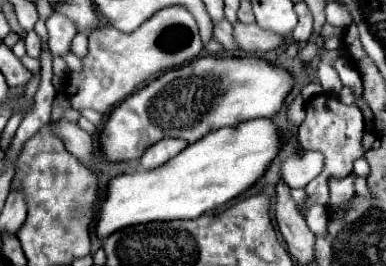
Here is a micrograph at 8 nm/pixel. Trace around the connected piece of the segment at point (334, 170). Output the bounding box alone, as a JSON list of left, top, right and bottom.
[298,95,364,209]

